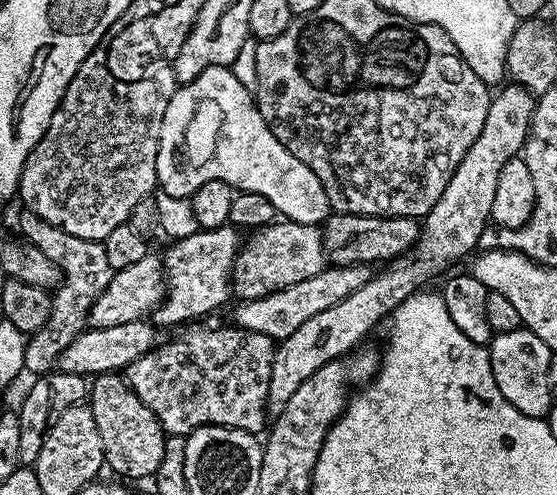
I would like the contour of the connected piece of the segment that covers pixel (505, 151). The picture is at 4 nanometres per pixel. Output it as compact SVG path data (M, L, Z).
M503 85L490 99L488 117L484 120L484 128L480 128L480 136L476 136L472 148L464 152L464 160L460 160L456 172L452 172L452 180L448 180L448 188L444 188L440 200L436 200L434 207L421 219L418 242L410 253L394 259L381 269L384 271L370 277L368 284L344 296L340 304L332 304L332 308L324 308L324 312L304 320L304 324L300 324L292 336L281 339L275 345L272 381L268 384L267 415L277 416L284 412L296 388L300 388L300 384L304 384L312 372L324 368L324 364L332 360L345 358L351 350L359 349L370 330L376 329L381 322L383 325L400 303L425 287L422 285L429 278L442 273L445 275L453 262L460 261L465 254L473 255L478 250L480 236L491 225L492 200L496 196L500 168L504 168L508 160L521 155L535 101L535 95L527 92L526 87Z

